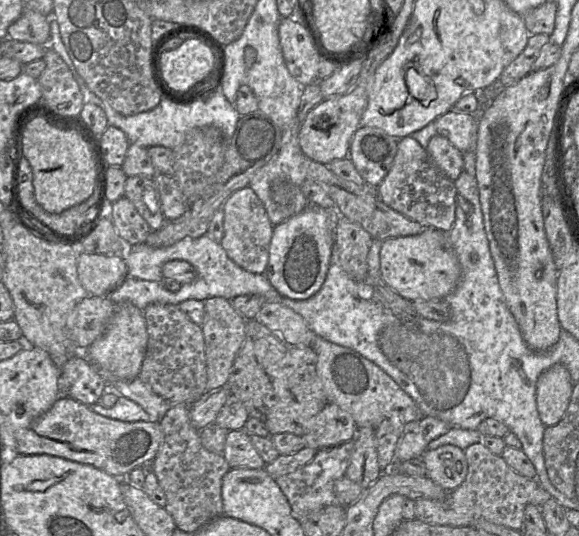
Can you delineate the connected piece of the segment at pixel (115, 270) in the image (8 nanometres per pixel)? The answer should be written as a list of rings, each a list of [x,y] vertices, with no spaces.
[[[78,251],[77,272],[89,296],[107,296],[128,277],[121,255],[90,254]]]

